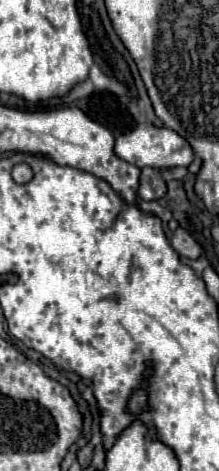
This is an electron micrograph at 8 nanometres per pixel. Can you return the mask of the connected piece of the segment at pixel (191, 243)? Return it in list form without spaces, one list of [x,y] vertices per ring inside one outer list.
[[[174,233],[172,235],[172,247],[176,249],[176,253],[188,257],[188,259],[198,259],[202,255],[202,249],[198,247],[198,243],[188,235],[188,233]]]

